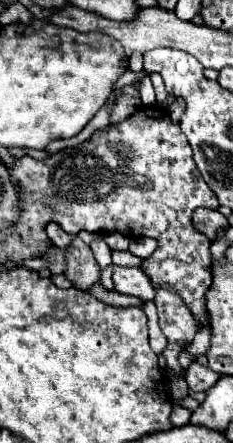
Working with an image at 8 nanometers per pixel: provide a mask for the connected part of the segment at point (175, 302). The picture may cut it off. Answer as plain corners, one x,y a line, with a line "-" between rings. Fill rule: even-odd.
156,288
154,304
158,310
158,324
164,332
164,336
168,338
164,358
168,362
170,374
178,374
178,376
184,374
184,370
178,364
178,354
192,342
194,334
198,332
198,326
190,314
190,310
186,310
184,302
180,302
180,300
182,298
178,298
176,292

